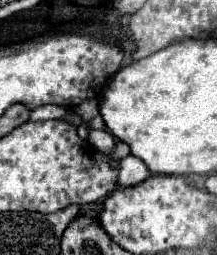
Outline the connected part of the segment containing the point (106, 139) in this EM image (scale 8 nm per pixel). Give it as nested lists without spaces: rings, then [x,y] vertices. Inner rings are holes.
[[[92,129],[88,141],[90,141],[100,153],[104,153],[104,155],[110,155],[110,153],[114,151],[114,147],[116,147],[116,141],[114,141],[114,137],[112,137],[108,131],[96,131],[96,129]]]

